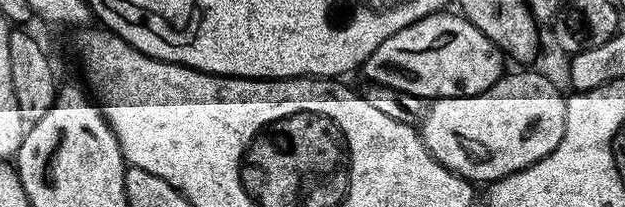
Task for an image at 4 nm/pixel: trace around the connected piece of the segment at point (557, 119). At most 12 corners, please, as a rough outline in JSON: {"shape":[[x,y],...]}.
{"shape":[[506,72],[438,97],[419,132],[439,164],[492,183],[551,155],[566,94]]}

